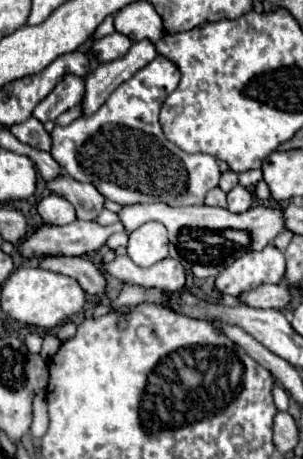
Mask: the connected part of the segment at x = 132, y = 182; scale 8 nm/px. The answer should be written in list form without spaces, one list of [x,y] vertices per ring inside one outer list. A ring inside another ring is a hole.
[[[158,55],[136,75],[124,81],[106,103],[92,115],[80,115],[66,127],[56,125],[50,133],[50,155],[76,181],[92,183],[106,199],[118,205],[132,203],[170,203],[170,205],[202,205],[210,189],[218,185],[220,169],[212,155],[188,155],[174,143],[164,139],[158,113],[164,99],[178,87],[180,71],[166,57]],[[118,171],[126,175],[118,175]],[[128,177],[128,181],[116,181]]]

